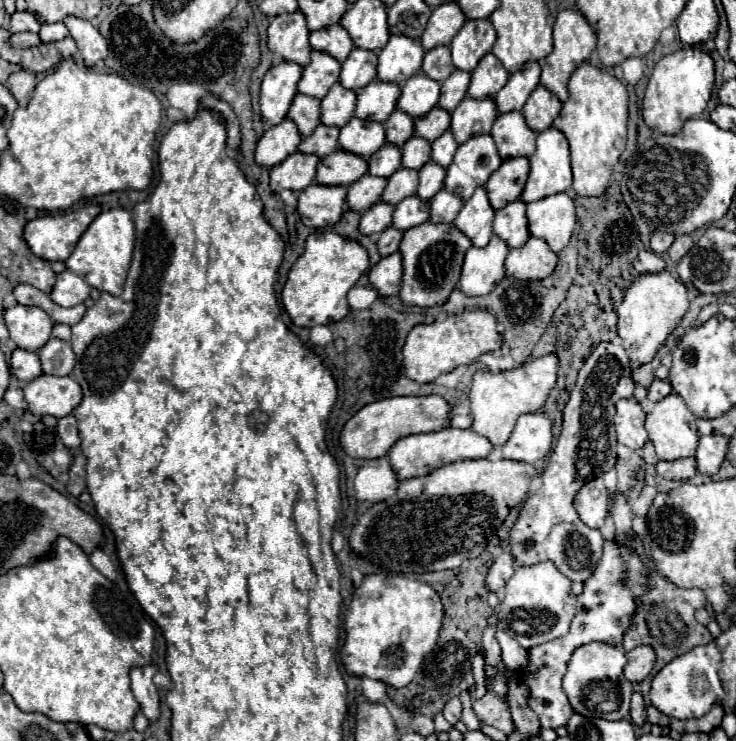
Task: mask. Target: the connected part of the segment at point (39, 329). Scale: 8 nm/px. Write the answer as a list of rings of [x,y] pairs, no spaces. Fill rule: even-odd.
[[[16,305],[4,311],[4,323],[10,331],[10,339],[26,351],[38,351],[48,339],[54,327],[52,319],[40,307]]]

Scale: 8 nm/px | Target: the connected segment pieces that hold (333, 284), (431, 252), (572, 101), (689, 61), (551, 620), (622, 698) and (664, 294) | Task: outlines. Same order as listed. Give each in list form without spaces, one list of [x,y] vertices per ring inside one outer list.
[[[314,231],[308,235],[304,253],[292,265],[282,289],[282,305],[292,323],[296,327],[314,327],[344,319],[350,311],[346,293],[368,267],[368,253],[360,243],[344,239],[334,231]]]
[[[422,223],[420,227],[412,227],[404,231],[404,239],[400,243],[400,253],[402,253],[402,285],[400,285],[400,301],[404,305],[414,305],[414,307],[436,307],[444,305],[454,291],[460,271],[462,271],[462,261],[466,251],[472,247],[470,239],[458,231],[454,225],[448,223]]]
[[[582,63],[570,77],[568,101],[562,105],[554,127],[562,131],[570,143],[572,153],[572,189],[578,197],[598,197],[606,191],[612,169],[626,147],[626,121],[628,121],[628,93],[626,87],[610,73],[590,63]]]
[[[684,47],[672,55],[662,57],[650,75],[646,95],[642,101],[644,123],[652,131],[676,135],[684,121],[692,119],[694,115],[700,115],[706,109],[712,85],[714,85],[714,61],[700,47]]]
[[[552,561],[516,567],[514,575],[504,587],[504,599],[496,607],[498,627],[514,637],[524,649],[532,649],[550,639],[566,635],[570,621],[576,615],[576,595],[572,595],[570,585],[572,581],[560,573]]]
[[[608,643],[580,645],[572,653],[568,661],[568,671],[564,675],[564,691],[568,695],[574,713],[580,713],[584,717],[608,719],[608,721],[626,719],[630,713],[632,683],[624,679],[622,673],[624,665],[626,665],[626,655],[620,647],[612,647]]]
[[[668,271],[656,275],[640,275],[626,291],[618,313],[618,335],[624,341],[624,349],[630,359],[630,367],[650,363],[656,351],[666,343],[670,333],[678,327],[688,311],[688,295],[684,283],[674,279]]]

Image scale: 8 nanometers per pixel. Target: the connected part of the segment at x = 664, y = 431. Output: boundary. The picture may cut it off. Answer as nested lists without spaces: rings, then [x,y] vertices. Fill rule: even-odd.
[[[670,393],[668,397],[664,397],[662,401],[658,401],[654,405],[654,409],[648,413],[646,417],[646,429],[648,429],[648,435],[650,435],[650,441],[654,443],[654,449],[656,449],[656,455],[660,457],[660,467],[658,467],[658,473],[664,475],[666,479],[672,479],[672,481],[678,481],[678,479],[688,479],[694,475],[694,453],[696,453],[696,447],[698,447],[698,431],[696,431],[696,425],[694,425],[696,417],[692,415],[692,411],[688,411],[684,399],[680,399],[680,395],[676,393]],[[662,461],[682,461],[686,473],[682,471],[680,475],[672,475],[670,471],[664,471],[662,469]]]

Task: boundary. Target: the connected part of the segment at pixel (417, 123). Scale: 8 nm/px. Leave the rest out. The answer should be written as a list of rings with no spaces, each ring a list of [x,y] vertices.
[[[434,107],[424,117],[414,119],[414,133],[420,135],[422,139],[428,139],[430,143],[448,129],[450,129],[450,113],[440,107]]]

